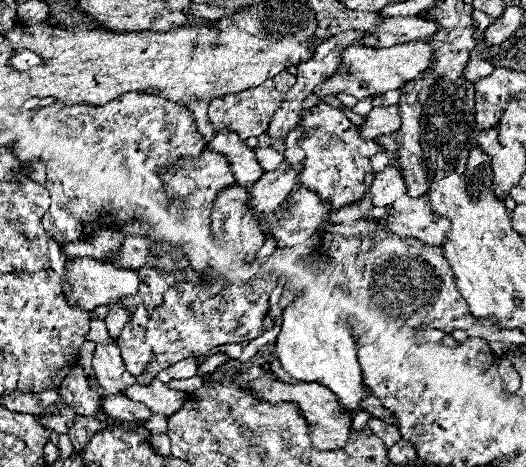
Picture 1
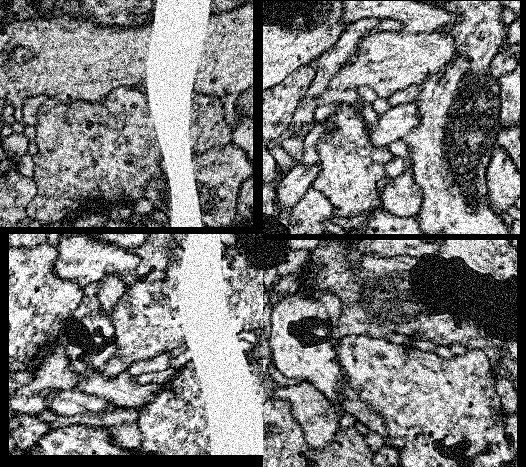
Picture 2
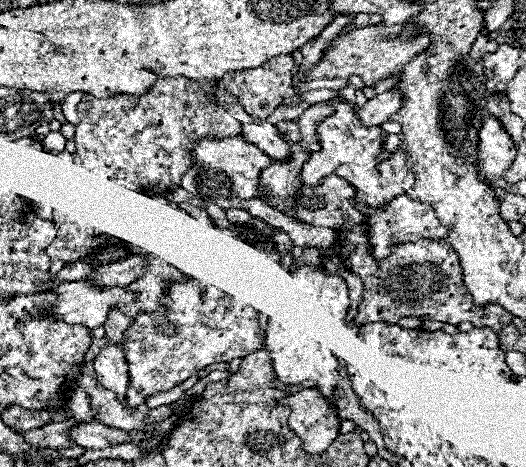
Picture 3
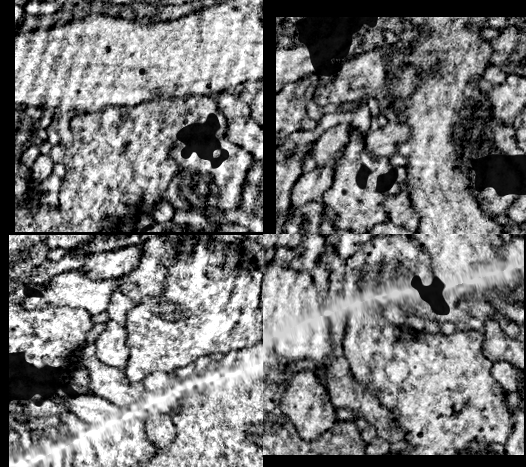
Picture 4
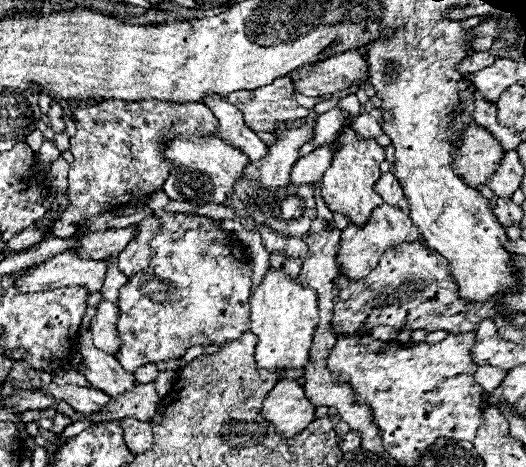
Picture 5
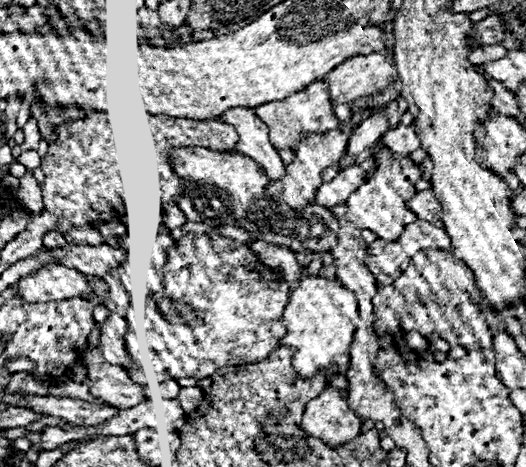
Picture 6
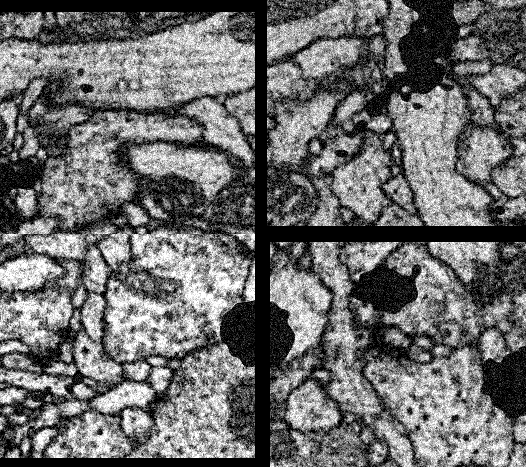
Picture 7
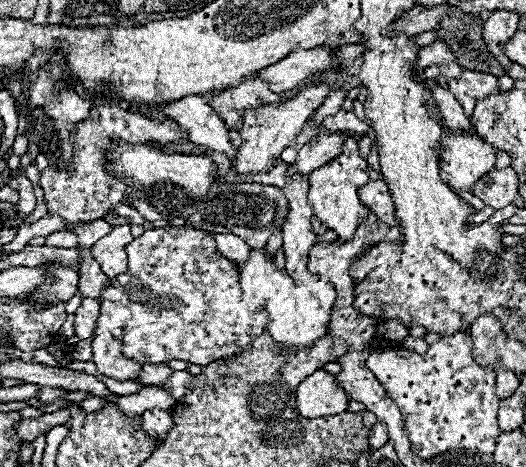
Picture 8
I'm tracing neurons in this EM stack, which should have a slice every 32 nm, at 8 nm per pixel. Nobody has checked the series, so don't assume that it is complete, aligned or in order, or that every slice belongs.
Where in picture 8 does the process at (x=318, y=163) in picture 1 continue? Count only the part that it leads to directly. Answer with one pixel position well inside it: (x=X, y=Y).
(x=334, y=192)

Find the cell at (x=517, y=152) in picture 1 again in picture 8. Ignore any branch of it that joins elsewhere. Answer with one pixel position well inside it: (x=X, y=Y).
(x=462, y=158)

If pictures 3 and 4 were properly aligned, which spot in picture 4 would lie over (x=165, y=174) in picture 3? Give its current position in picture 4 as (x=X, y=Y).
(x=153, y=187)

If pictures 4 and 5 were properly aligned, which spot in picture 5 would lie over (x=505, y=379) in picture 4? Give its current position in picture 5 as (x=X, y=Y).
(x=486, y=379)

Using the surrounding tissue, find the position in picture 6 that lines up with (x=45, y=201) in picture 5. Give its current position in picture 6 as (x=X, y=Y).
(x=22, y=213)

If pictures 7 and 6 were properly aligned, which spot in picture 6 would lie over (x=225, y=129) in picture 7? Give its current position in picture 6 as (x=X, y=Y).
(x=255, y=138)

